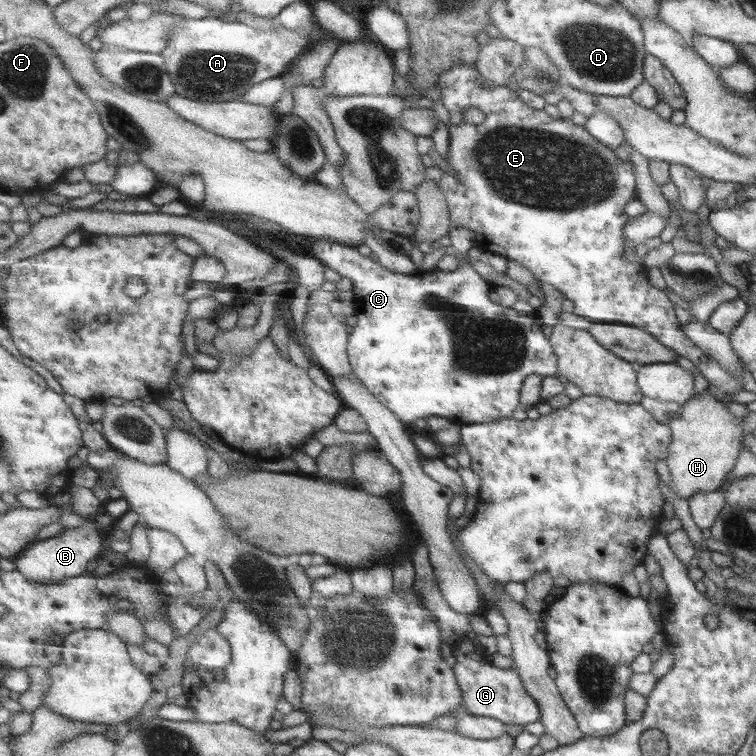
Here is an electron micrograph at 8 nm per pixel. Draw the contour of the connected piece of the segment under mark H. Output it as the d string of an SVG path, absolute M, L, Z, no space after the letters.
M708 388L685 401L677 416L668 422L671 441L667 445L665 463L669 471L670 490L687 501L698 493L717 491L735 464L743 436L741 419L716 399Z

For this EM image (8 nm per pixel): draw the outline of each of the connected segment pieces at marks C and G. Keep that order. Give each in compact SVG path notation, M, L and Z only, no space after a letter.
M460 227L452 229L448 236L451 246L461 252L457 257L459 269L454 272L436 269L417 274L392 272L373 255L359 254L357 247L321 238L312 242L313 258L350 279L354 286L358 321L348 345L353 371L379 401L410 427L413 420L427 420L431 416L442 416L460 425L489 423L510 417L522 402L521 391L528 376L539 374L547 377L558 371L558 358L541 332L537 314L521 313L515 307L495 304L489 298L489 292L495 290L495 286L465 258L471 248L477 246L475 234L469 228Z
M459 637L452 646L452 651L456 658L454 670L464 693L461 708L464 707L471 715L487 716L507 725L524 726L540 719L537 700L527 691L517 668L497 668L491 662L491 656L477 650L475 640L466 637Z

